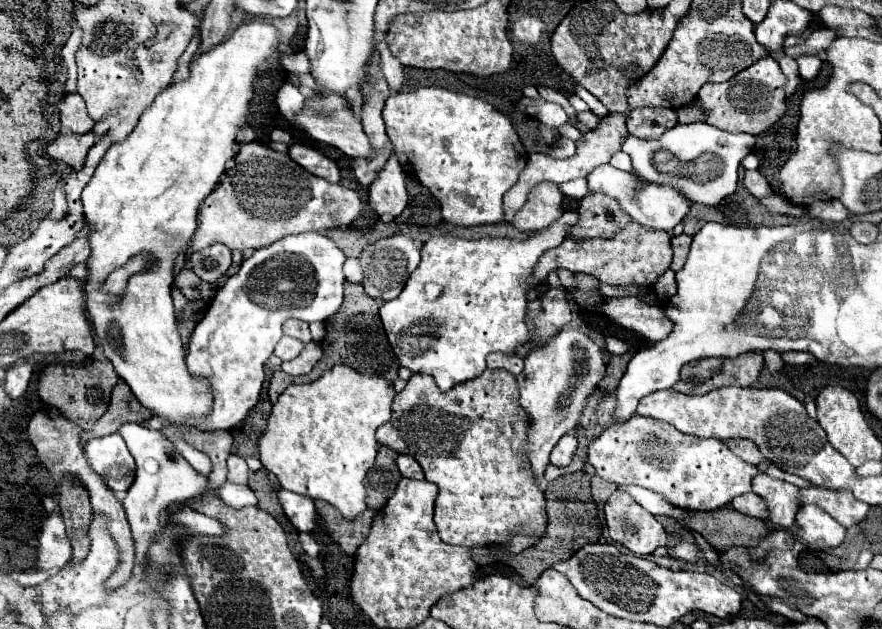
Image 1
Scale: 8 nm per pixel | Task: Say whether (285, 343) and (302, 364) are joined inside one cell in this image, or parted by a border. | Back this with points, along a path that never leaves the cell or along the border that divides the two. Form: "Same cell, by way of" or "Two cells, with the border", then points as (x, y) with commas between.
Two cells, with the border (282, 362), (290, 361), (290, 359), (294, 359), (294, 357), (297, 357), (302, 352), (302, 349), (304, 349), (305, 344)

